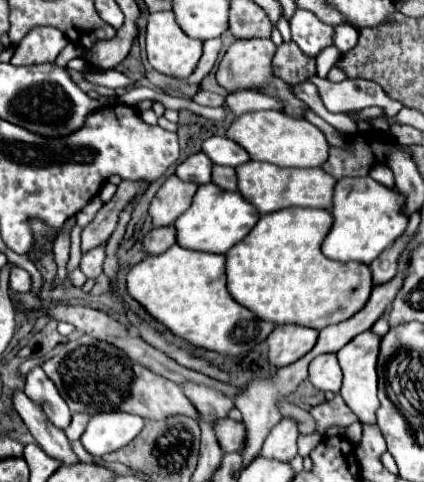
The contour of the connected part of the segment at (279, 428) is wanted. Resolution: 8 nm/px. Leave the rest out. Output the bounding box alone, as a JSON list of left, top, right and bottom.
[260,419,296,463]

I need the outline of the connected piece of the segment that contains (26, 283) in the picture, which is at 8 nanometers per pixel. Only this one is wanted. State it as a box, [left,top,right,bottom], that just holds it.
[10,267,30,293]

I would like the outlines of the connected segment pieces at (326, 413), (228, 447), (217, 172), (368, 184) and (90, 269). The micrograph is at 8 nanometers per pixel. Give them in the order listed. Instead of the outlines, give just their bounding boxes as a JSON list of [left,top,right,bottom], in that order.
[[310,395,356,437],[212,419,244,453],[212,167,236,191],[322,177,408,265],[80,245,106,279]]

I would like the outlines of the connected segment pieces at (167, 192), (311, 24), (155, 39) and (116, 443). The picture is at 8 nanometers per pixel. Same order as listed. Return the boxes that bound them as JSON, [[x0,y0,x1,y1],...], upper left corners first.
[[148,175,196,225],[290,9,332,57],[146,11,202,77],[80,413,144,457]]

